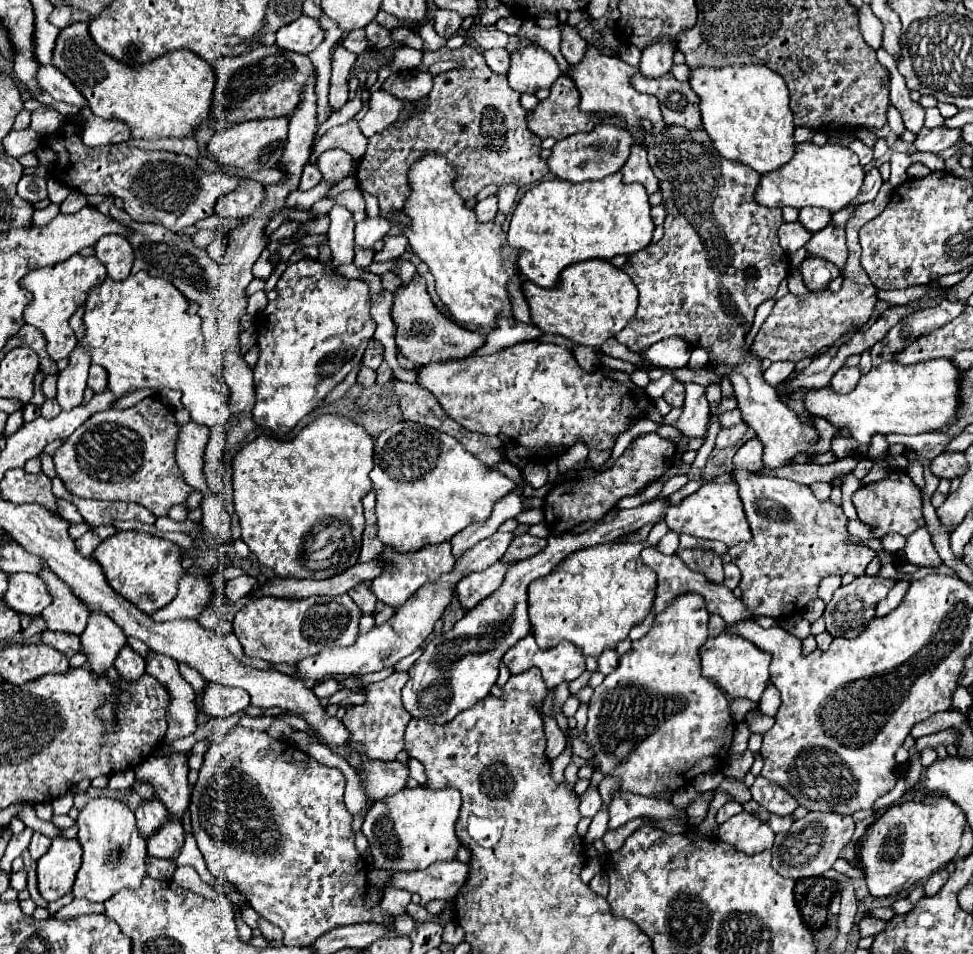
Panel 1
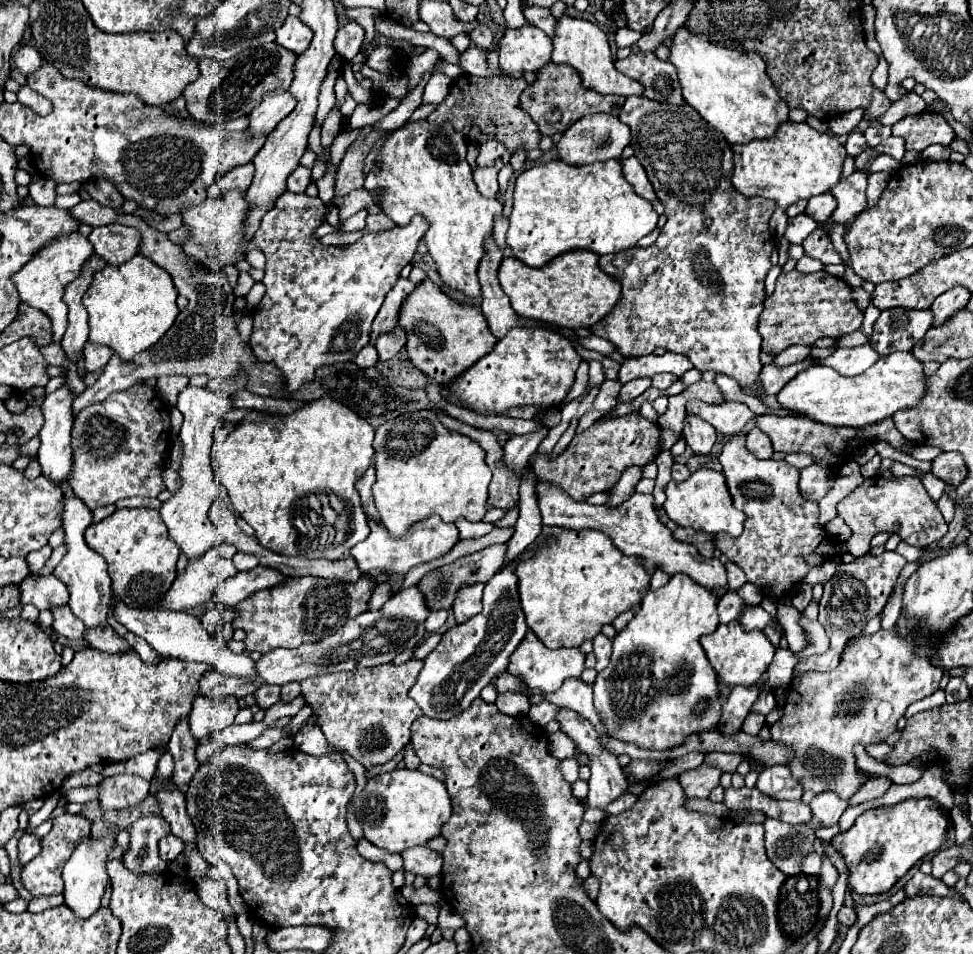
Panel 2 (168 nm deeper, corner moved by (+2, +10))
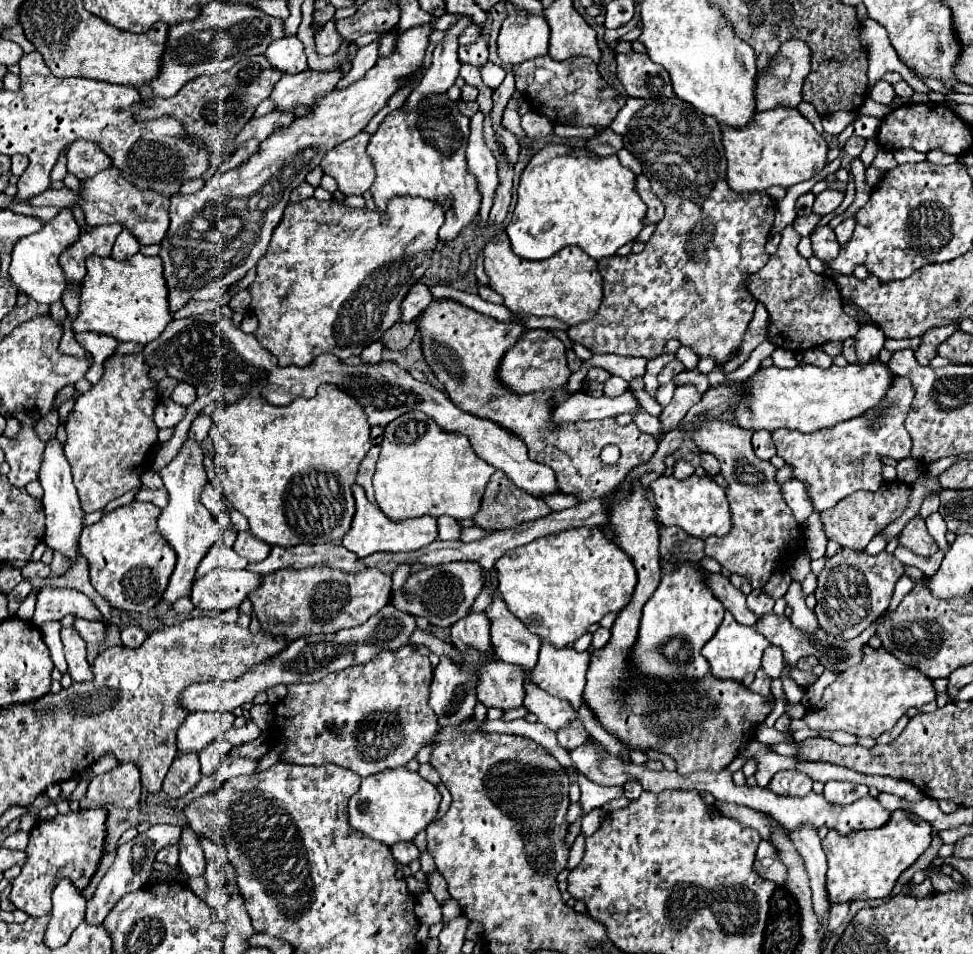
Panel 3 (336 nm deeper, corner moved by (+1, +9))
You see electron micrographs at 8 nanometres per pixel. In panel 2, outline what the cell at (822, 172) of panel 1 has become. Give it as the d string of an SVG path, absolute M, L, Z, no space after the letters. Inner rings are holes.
M794 121L780 123L778 131L770 139L762 141L754 139L748 145L732 145L732 153L734 153L732 185L736 187L736 191L746 197L762 195L766 199L776 201L776 211L770 223L770 233L774 237L784 235L786 227L780 225L786 225L788 221L786 209L792 203L826 193L840 181L840 167L846 157L844 145L840 145L836 137L818 133L808 123Z

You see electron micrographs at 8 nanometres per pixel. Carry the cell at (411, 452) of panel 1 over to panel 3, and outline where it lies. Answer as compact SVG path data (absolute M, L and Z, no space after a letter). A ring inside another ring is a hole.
M407 412L385 426L381 454L373 476L375 500L389 520L407 520L425 514L435 518L447 514L457 520L465 520L473 518L477 514L477 508L481 508L481 496L493 472L495 468L473 452L467 436L445 432L433 418L425 416L423 412Z

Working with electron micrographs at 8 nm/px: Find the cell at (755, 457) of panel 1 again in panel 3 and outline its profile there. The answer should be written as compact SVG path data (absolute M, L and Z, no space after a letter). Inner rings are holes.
M771 432L753 434L753 450L761 460L771 460L775 456L775 446L771 442Z

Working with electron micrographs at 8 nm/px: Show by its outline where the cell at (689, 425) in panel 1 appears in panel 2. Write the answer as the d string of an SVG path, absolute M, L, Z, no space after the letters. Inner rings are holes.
M686 415L684 419L684 439L692 447L696 455L706 455L710 453L714 441L716 441L716 429L706 423L696 419L696 415Z

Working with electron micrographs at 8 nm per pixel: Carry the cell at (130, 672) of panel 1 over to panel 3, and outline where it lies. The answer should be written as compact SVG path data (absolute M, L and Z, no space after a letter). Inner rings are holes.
M77 618L75 624L77 632L81 634L81 638L85 642L91 642L91 644L103 644L105 638L107 638L107 628L103 622L91 622L91 620L83 620L83 618Z

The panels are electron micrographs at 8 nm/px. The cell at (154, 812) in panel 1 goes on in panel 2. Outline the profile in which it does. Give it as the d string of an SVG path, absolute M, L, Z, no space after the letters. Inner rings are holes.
M160 815L140 817L130 827L128 851L122 855L122 863L134 875L152 875L168 869L168 863L158 855L158 841L170 833L170 825Z

